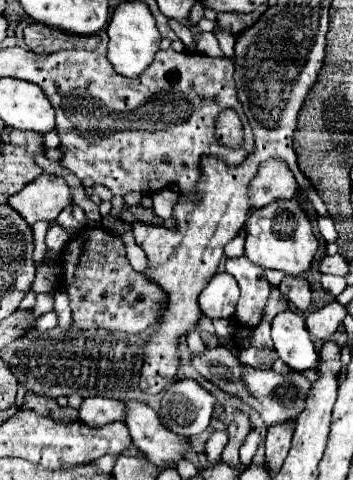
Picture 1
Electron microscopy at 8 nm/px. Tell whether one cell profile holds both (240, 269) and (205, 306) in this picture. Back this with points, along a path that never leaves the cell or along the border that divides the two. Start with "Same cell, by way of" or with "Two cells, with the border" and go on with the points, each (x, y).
Two cells, with the border (226, 271), (234, 276), (241, 292), (234, 320)

